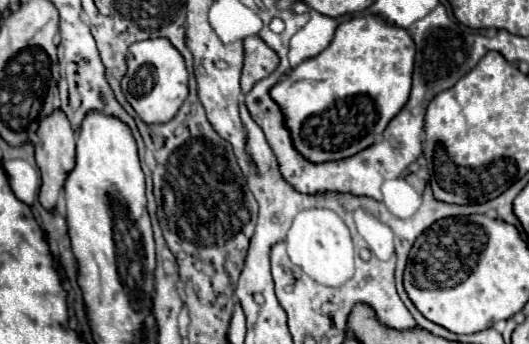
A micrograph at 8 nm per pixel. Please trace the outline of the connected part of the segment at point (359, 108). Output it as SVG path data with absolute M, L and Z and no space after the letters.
M355 17L343 21L329 47L297 65L289 75L285 75L271 91L271 99L279 105L285 127L291 133L293 147L309 163L327 163L353 157L359 151L371 147L377 137L383 135L391 119L405 107L411 91L411 73L415 63L415 43L405 29L395 29L393 25L383 25L379 17Z

